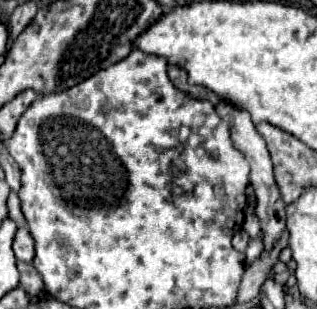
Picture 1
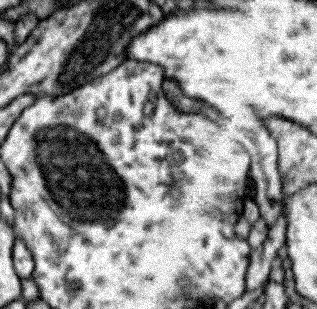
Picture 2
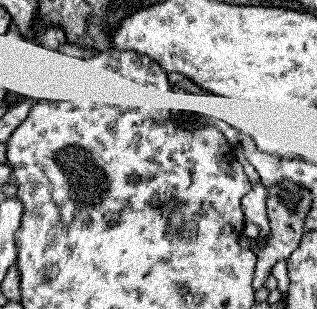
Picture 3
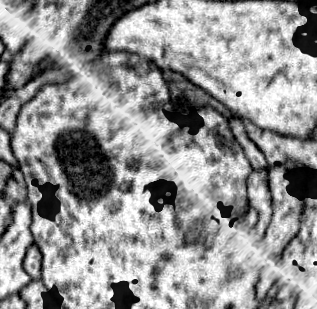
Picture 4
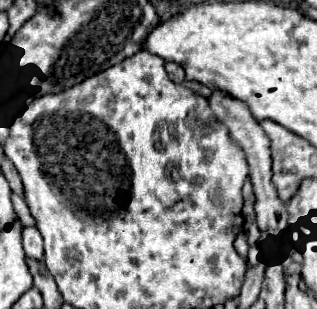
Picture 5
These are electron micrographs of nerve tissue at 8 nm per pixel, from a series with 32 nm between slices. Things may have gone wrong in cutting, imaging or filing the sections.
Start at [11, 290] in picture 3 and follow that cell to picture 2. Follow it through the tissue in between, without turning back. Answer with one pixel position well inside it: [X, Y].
[24, 261]

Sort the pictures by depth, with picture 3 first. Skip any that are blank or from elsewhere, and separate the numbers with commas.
3, 4, 2, 1, 5

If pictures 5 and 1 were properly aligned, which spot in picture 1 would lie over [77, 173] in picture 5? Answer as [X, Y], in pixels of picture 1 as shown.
[75, 174]

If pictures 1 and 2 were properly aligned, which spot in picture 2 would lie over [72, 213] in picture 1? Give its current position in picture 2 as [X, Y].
[69, 226]

